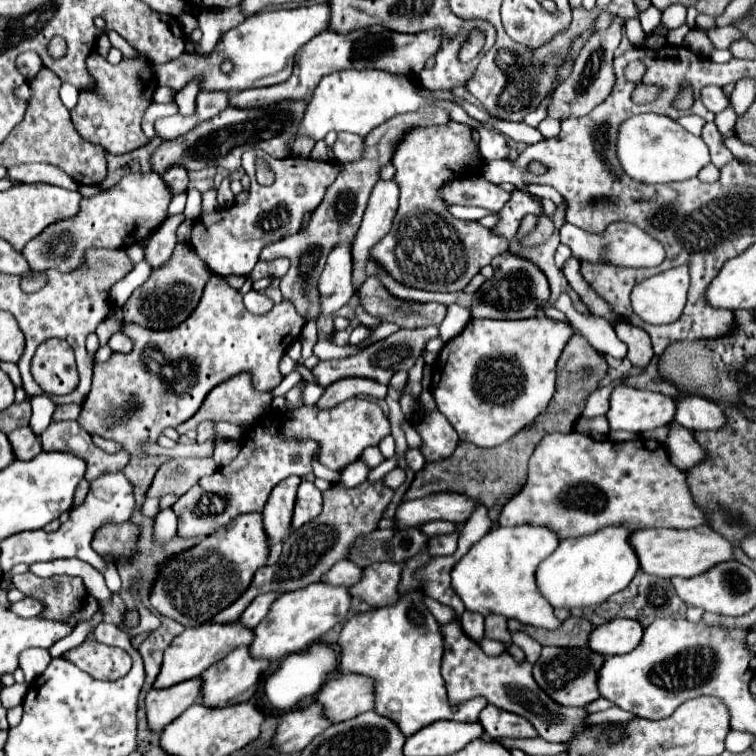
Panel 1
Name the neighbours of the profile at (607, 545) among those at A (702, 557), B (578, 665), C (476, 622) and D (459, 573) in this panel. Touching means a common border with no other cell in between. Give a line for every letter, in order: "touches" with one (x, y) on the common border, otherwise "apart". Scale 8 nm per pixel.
A: touches (634, 550)
B: apart
C: apart
D: touches (536, 581)

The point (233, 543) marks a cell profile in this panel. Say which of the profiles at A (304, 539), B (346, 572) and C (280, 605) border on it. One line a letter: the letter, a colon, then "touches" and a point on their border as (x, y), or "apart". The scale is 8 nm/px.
A: touches (242, 593)
B: apart
C: apart

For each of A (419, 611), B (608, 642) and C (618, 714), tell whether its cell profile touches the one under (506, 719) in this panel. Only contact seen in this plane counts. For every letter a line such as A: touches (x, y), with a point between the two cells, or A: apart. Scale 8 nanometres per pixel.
A: touches (480, 711)
B: apart
C: apart

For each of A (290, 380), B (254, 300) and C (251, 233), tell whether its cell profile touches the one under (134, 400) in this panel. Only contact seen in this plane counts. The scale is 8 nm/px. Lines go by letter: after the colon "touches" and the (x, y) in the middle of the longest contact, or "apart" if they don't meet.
A: touches (278, 384)
B: touches (253, 312)
C: touches (219, 275)

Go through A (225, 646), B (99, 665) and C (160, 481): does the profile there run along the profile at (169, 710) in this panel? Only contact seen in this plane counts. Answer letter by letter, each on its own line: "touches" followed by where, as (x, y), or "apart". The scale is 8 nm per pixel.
A: touches (176, 683)
B: apart
C: apart

